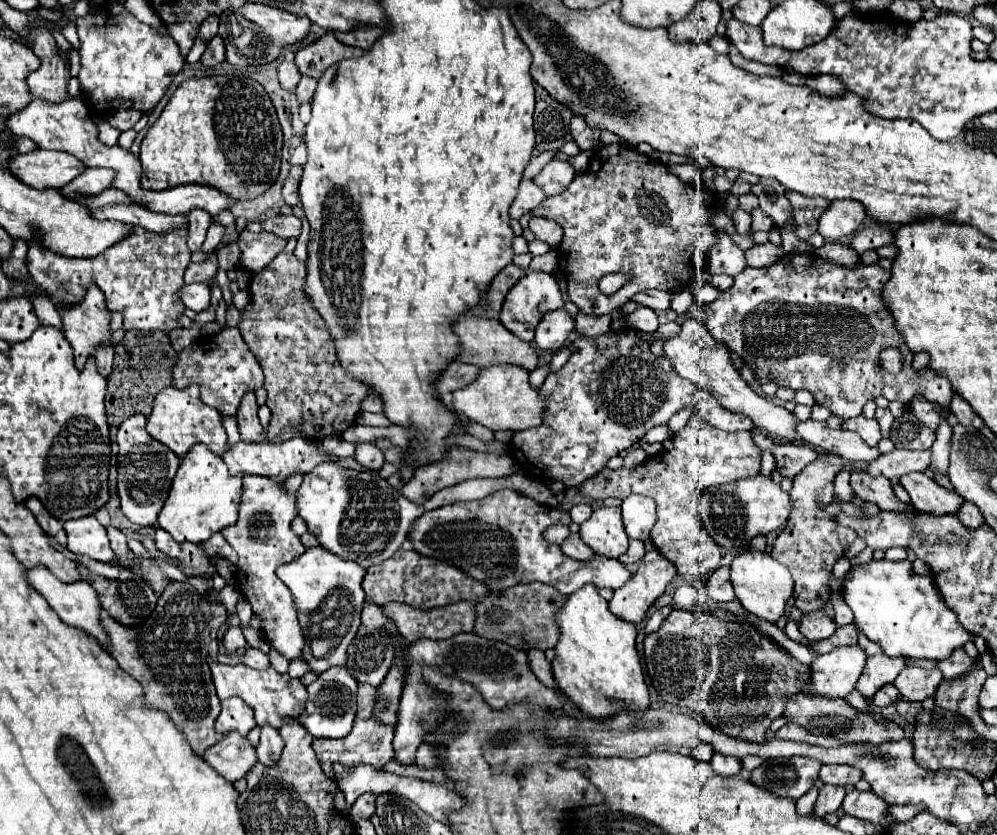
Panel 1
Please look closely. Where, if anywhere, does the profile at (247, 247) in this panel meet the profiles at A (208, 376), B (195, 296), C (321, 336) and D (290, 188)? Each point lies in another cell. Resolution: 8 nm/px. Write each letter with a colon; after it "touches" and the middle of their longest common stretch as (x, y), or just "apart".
A: apart
B: apart
C: touches (271, 259)
D: apart

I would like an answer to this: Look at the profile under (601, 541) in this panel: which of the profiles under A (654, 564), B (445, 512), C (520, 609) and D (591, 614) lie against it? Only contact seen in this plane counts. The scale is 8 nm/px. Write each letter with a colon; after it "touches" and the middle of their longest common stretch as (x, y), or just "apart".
A: apart
B: touches (606, 556)
C: apart
D: apart

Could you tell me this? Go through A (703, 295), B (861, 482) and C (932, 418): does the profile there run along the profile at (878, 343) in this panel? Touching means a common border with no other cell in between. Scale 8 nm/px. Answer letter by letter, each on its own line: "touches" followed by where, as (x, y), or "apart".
A: touches (712, 300)
B: apart
C: touches (928, 400)

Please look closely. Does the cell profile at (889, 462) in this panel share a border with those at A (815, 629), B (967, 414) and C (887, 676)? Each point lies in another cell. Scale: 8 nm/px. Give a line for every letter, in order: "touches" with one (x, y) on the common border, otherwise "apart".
A: apart
B: apart
C: apart

